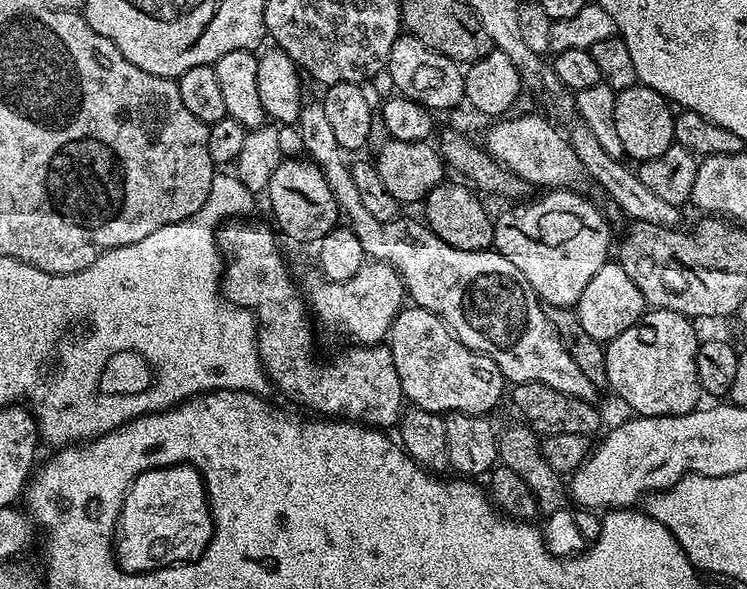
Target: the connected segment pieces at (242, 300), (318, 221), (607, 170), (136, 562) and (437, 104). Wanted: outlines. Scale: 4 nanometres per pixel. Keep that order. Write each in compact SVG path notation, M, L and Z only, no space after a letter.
M232 218L220 225L216 233L216 245L220 247L222 264L222 295L230 304L246 308L256 317L258 325L258 351L269 381L284 396L289 396L304 408L313 408L324 418L343 418L349 422L363 424L370 428L392 430L399 425L406 408L402 382L398 382L398 369L394 367L394 354L387 343L348 346L341 356L329 364L315 364L312 361L312 324L309 305L296 289L288 264L280 253L277 233L264 224L255 224L252 218Z
M284 158L278 170L274 170L274 178L270 178L266 189L266 197L268 196L268 204L272 207L272 216L276 219L275 227L281 233L285 232L292 240L297 240L300 244L311 245L319 240L330 231L331 228L337 227L339 218L342 216L342 208L340 212L340 204L336 201L333 185L326 182L326 178L322 174L322 170L311 160L307 158Z
M572 118L566 127L566 137L568 144L578 154L578 160L582 162L585 175L594 180L603 190L612 198L613 202L633 221L652 222L654 225L664 225L667 228L679 227L681 225L681 209L672 203L668 203L658 198L656 194L651 193L645 185L642 184L639 173L625 168L627 166L621 160L610 158L602 146L598 146L598 138L594 138L590 126L586 126L583 120Z
M187 464L144 471L124 497L122 510L125 515L130 514L130 522L121 525L116 553L120 568L126 572L181 565L187 561L186 556L201 555L212 539L212 516L204 479Z
M401 34L390 50L390 58L386 76L392 79L392 84L399 95L418 102L423 108L452 108L464 100L464 72L455 60L446 58L446 54L438 54L430 46L426 46L418 38Z

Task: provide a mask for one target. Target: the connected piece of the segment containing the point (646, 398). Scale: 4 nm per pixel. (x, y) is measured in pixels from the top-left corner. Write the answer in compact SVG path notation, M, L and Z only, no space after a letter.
M658 308L645 311L640 321L630 326L630 330L622 330L618 338L607 341L604 353L608 388L616 391L633 408L633 413L641 416L681 416L696 411L702 399L696 361L701 341L696 340L692 324L693 321L689 317Z

